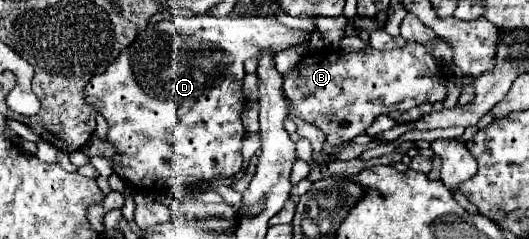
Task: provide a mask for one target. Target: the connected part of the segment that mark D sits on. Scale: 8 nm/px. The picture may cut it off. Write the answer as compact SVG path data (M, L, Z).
M192 16L190 20L196 20L196 26L188 26L186 30L178 30L174 26L172 20L162 20L158 24L150 24L144 32L140 32L140 36L106 68L104 74L98 74L94 76L86 90L84 90L84 98L88 104L92 104L96 108L96 112L100 112L106 122L108 122L108 142L112 142L116 146L116 156L112 158L112 166L114 166L114 172L128 180L130 184L134 184L134 188L138 190L144 190L144 192L166 192L170 190L170 186L176 186L176 184L194 184L198 180L218 180L218 178L234 178L240 168L242 168L242 140L244 140L244 126L242 126L242 120L240 120L240 112L246 104L244 100L244 94L242 94L242 78L244 78L244 60L246 58L256 58L260 56L262 52L280 52L280 50L286 50L302 40L306 40L306 32L304 30L292 30L292 28L286 28L282 24L276 24L276 22L270 22L270 18L214 18L214 16Z

